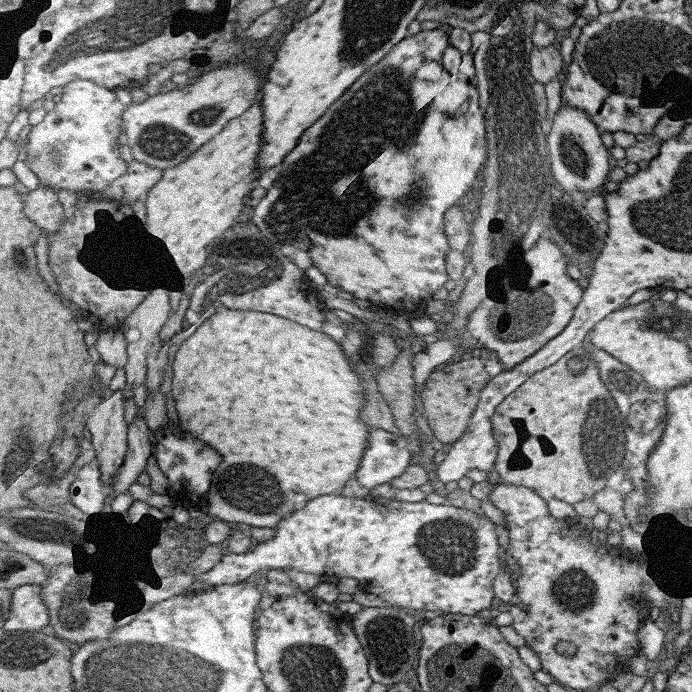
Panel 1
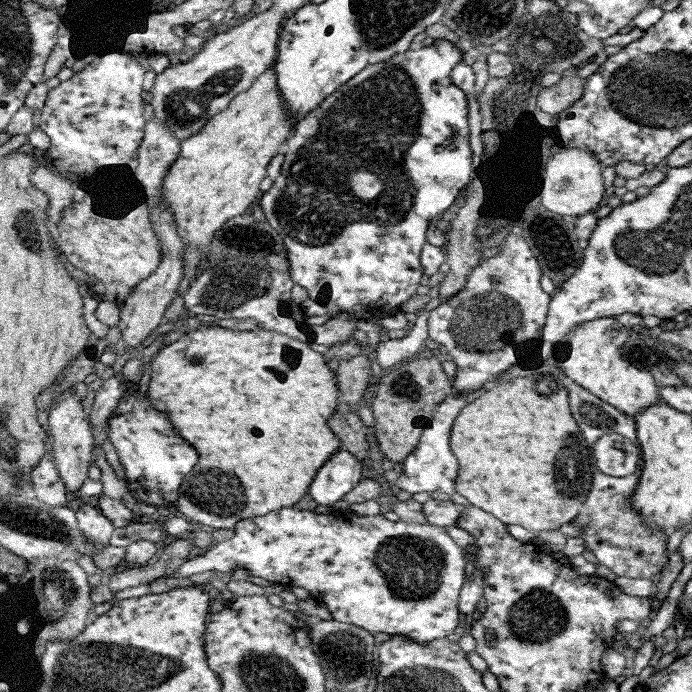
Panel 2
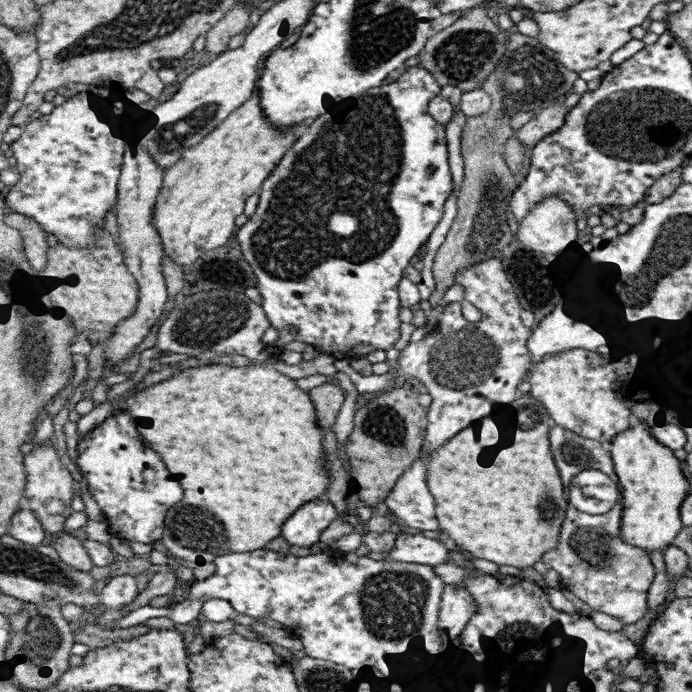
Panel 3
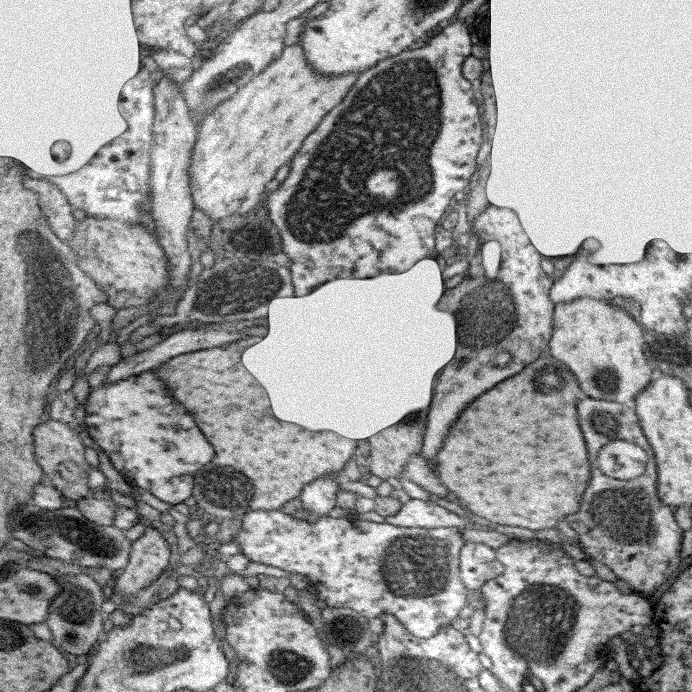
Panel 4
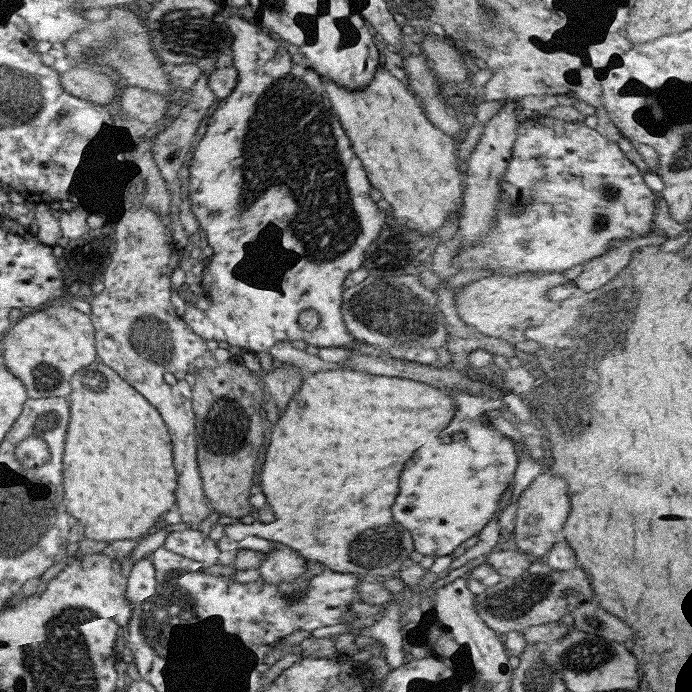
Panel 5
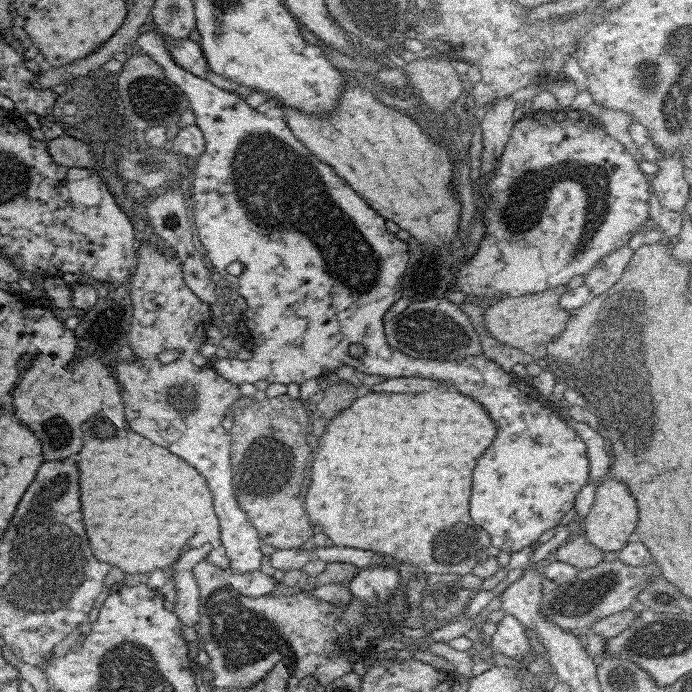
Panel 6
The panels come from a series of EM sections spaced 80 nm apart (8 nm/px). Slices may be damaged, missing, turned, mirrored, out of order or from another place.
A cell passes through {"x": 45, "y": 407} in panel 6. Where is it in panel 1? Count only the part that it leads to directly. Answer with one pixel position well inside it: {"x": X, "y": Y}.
{"x": 663, "y": 361}

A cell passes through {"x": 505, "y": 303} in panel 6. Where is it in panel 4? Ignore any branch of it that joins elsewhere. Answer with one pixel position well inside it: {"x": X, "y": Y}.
{"x": 124, "y": 261}

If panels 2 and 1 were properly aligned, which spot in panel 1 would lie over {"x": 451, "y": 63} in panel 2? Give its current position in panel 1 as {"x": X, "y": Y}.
{"x": 443, "y": 44}

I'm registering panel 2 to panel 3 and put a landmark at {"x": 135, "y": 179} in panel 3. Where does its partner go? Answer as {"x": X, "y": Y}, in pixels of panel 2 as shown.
{"x": 159, "y": 142}

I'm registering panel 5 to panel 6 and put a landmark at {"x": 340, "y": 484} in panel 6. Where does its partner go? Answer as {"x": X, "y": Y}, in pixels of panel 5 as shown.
{"x": 288, "y": 466}

